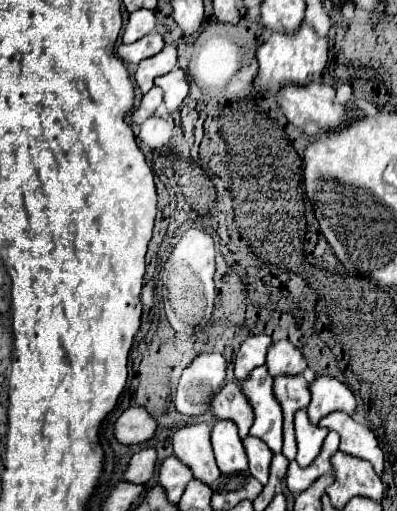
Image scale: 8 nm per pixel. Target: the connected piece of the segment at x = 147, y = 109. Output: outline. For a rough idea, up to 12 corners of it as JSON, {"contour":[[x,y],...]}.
{"contour":[[152,89],[142,97],[130,119],[138,125],[162,103],[162,89]]}

